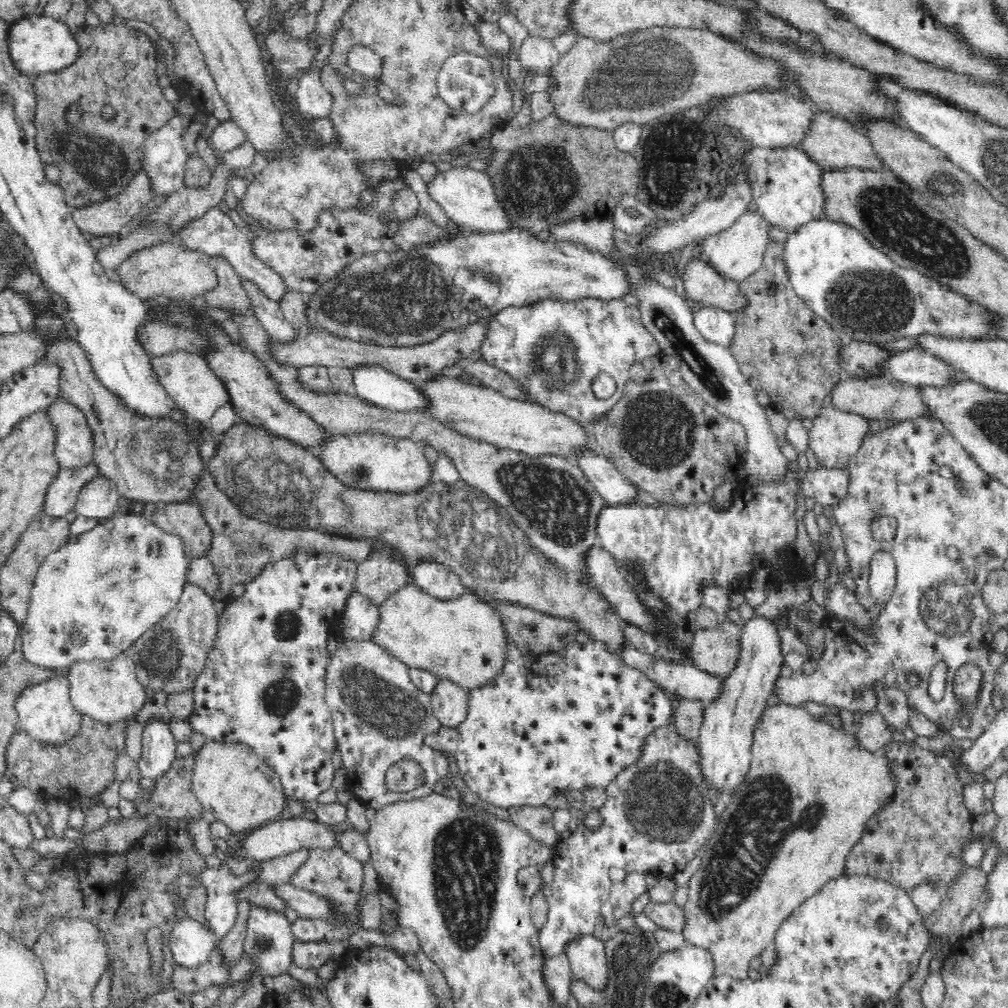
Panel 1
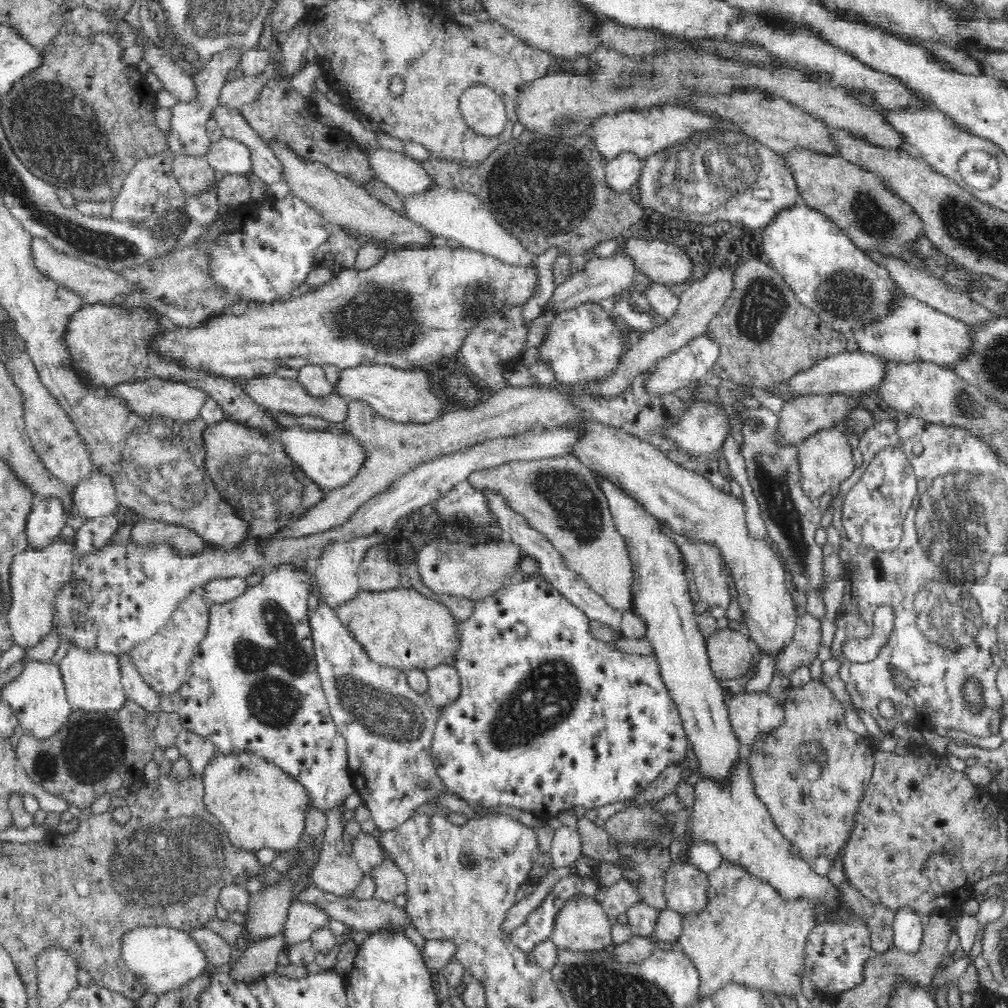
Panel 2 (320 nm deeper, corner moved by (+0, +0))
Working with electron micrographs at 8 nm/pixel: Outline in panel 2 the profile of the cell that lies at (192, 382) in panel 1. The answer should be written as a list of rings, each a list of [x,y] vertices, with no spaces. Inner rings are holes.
[[[148,377],[137,381],[121,382],[113,386],[114,391],[130,403],[130,407],[142,416],[161,416],[180,420],[192,420],[200,415],[200,411],[206,400],[209,400],[208,393],[202,389],[189,385],[184,381],[173,381],[162,377]]]

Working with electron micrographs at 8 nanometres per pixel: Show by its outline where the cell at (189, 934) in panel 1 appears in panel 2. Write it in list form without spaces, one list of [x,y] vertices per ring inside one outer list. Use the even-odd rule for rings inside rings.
[[[136,928],[126,932],[122,940],[122,957],[150,993],[174,991],[212,970],[198,941],[189,932],[177,928]]]

